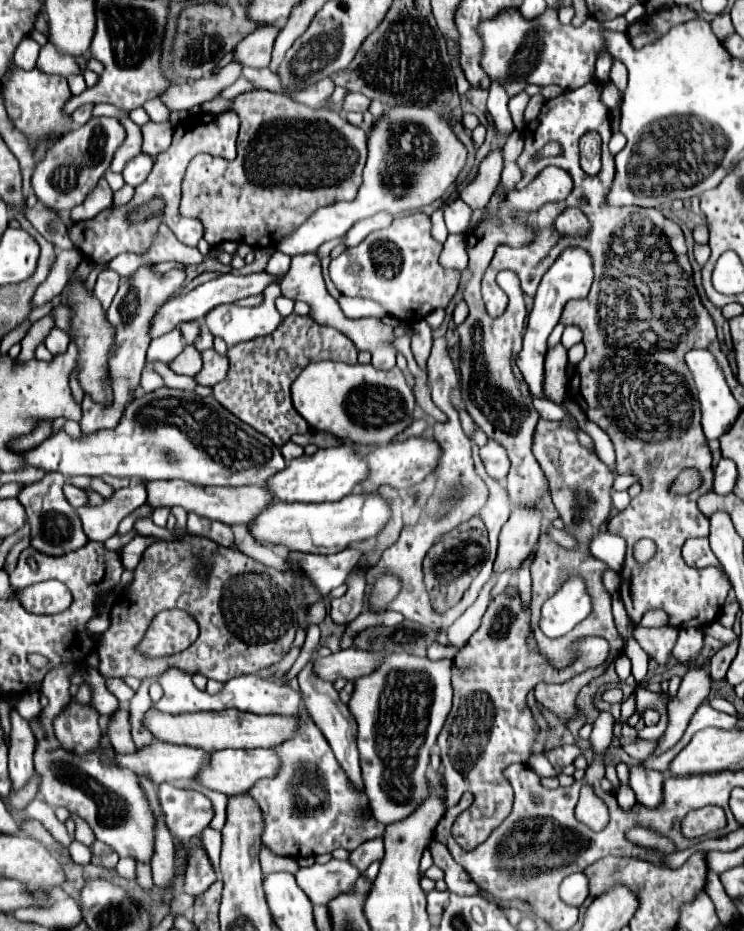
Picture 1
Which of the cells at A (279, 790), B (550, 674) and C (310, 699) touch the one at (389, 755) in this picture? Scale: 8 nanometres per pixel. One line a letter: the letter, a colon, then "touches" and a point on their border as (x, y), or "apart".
A: touches (370, 812)
B: touches (450, 704)
C: touches (356, 746)

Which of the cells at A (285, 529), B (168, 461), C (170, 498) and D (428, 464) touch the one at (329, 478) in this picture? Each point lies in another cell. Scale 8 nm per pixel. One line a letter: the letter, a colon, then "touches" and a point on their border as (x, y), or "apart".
A: touches (314, 502)
B: touches (276, 472)
C: touches (269, 492)
D: touches (366, 470)

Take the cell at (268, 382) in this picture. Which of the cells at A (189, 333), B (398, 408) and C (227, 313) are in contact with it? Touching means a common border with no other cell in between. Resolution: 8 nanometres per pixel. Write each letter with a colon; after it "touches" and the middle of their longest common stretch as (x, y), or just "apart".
A: apart
B: touches (297, 377)
C: touches (258, 336)

